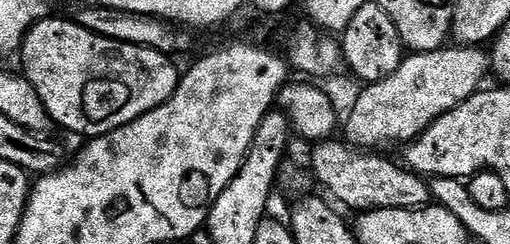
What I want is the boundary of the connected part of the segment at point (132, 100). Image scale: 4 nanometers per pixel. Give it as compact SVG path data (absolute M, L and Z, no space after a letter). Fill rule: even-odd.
M72 18L40 20L37 24L35 21L24 35L18 59L24 63L22 75L28 79L30 86L34 86L34 90L38 90L38 98L42 98L42 106L46 106L53 125L61 124L66 131L77 132L83 138L104 136L162 106L179 88L182 75L171 55L146 46L102 38Z

